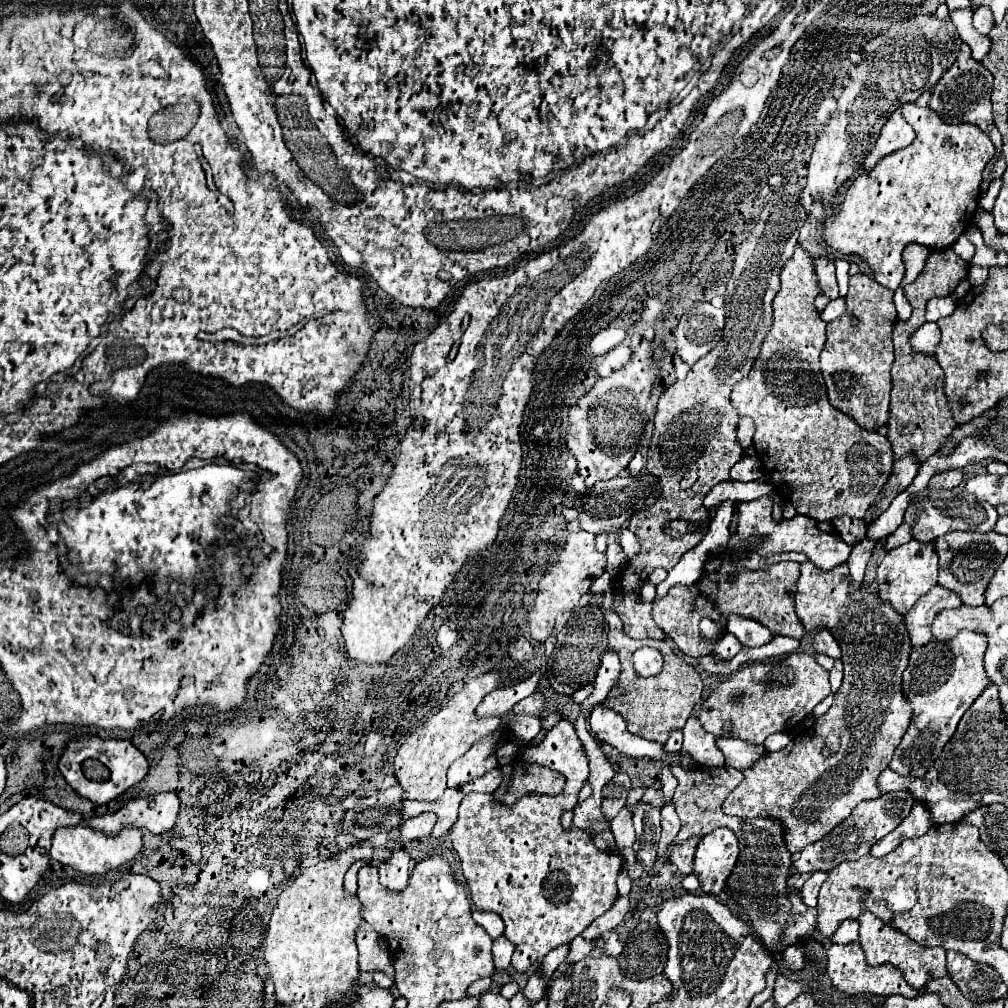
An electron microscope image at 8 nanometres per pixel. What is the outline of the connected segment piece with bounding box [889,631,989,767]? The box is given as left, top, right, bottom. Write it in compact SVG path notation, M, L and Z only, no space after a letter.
M961 631L951 641L931 641L913 649L909 665L903 671L903 697L911 705L911 723L895 749L889 765L931 765L943 753L963 713L983 693L989 679L983 669L987 639L973 631Z

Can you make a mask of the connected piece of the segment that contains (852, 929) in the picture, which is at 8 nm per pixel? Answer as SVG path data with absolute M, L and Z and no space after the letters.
M845 919L841 921L841 925L835 929L831 941L833 943L851 943L857 941L857 929L859 929L859 921L857 919Z

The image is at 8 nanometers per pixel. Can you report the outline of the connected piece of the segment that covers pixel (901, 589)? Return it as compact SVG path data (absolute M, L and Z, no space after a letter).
M913 539L905 545L899 545L899 547L887 551L885 559L879 563L879 567L877 567L877 593L879 593L879 597L887 599L899 615L905 615L915 605L917 599L937 585L938 572L939 555L935 555L933 541L919 543L917 539Z

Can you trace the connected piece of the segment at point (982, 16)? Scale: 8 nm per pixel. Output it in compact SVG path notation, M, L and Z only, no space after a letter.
M981 6L973 13L972 23L981 34L988 34L995 25L991 10L985 6Z

